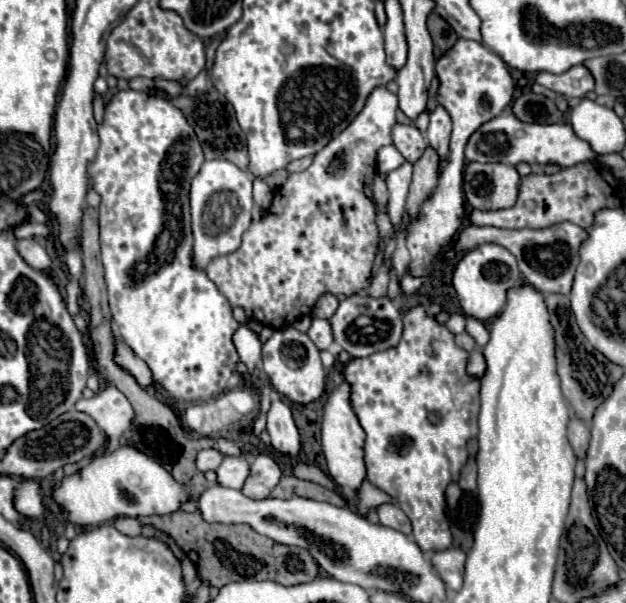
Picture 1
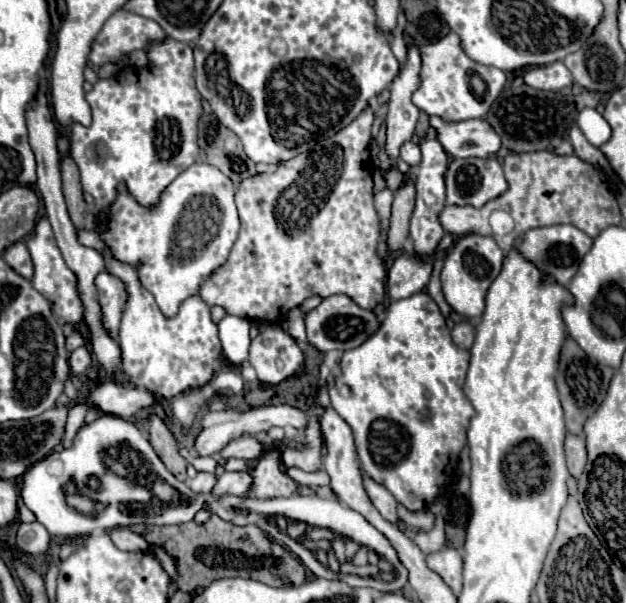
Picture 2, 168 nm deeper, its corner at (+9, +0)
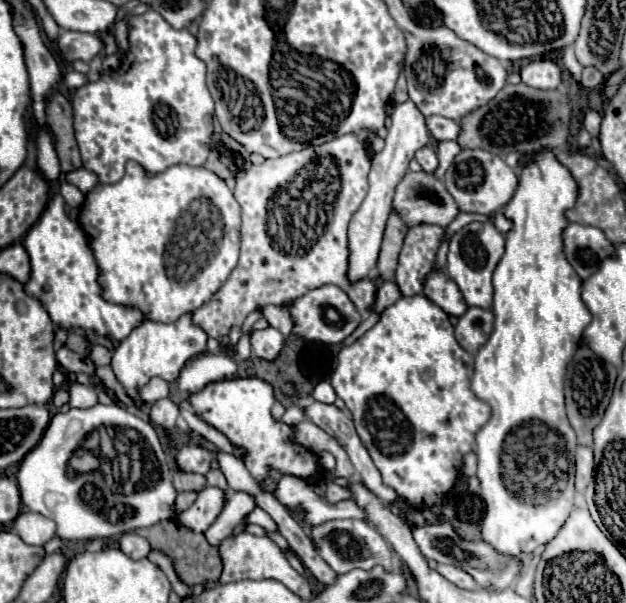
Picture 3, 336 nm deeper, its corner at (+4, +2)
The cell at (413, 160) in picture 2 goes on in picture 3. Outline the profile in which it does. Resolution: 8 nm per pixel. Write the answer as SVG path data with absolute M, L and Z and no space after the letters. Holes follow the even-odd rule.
M428 146L420 148L414 158L418 160L418 164L422 166L424 172L434 172L436 166L438 166L438 156L436 156L436 152L434 152L432 148L428 148Z

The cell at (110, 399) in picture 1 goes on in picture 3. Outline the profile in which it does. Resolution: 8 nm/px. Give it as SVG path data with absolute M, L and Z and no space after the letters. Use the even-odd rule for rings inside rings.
M152 378L146 386L138 390L138 394L144 404L154 404L162 398L168 398L168 384L162 378Z

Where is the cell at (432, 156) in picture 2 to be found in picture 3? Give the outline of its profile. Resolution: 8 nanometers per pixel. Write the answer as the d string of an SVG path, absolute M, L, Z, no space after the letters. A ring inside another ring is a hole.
M416 224L408 230L396 268L396 282L404 290L402 296L422 294L426 276L434 270L442 238L444 228L432 224Z

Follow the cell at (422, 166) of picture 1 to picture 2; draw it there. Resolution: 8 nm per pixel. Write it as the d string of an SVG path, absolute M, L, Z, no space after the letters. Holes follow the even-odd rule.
M409 182L407 186L395 192L391 218L389 218L389 230L387 230L387 250L389 252L403 248L409 236L409 220L411 220L413 208L415 208L415 186L413 182Z

